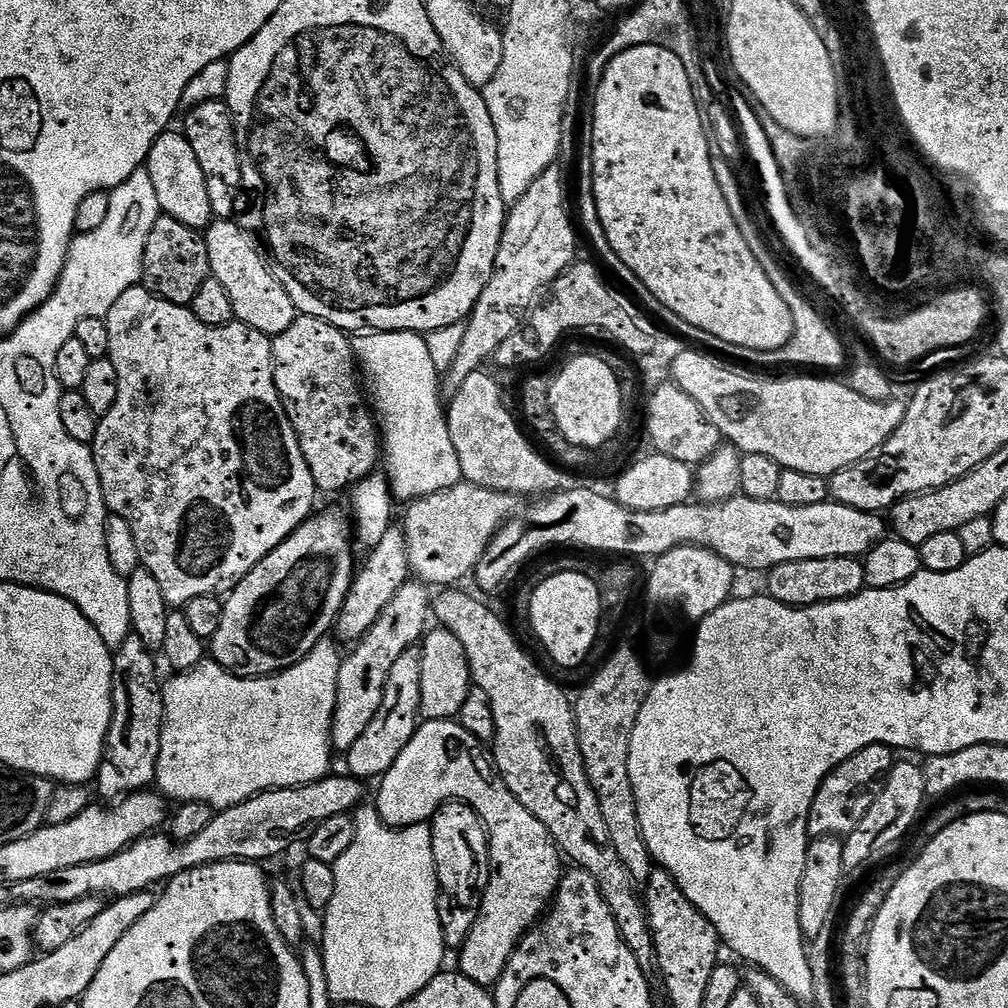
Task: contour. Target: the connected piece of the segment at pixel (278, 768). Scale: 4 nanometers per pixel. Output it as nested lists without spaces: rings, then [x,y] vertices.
[[[320,646],[306,654],[302,662],[273,676],[236,676],[211,658],[188,671],[177,671],[173,680],[162,688],[164,729],[156,767],[160,795],[171,797],[172,788],[168,784],[181,784],[196,792],[224,792],[228,784],[240,784],[239,799],[248,800],[271,788],[297,788],[324,779],[334,757],[330,717],[338,694],[339,669],[340,660],[332,657],[326,646]]]

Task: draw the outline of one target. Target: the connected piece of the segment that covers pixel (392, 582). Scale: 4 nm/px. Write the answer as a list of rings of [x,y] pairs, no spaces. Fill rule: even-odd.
[[[391,526],[383,534],[381,541],[370,548],[367,553],[368,561],[364,569],[355,573],[352,588],[340,607],[334,625],[335,635],[340,635],[344,640],[358,642],[370,630],[380,616],[380,612],[386,608],[386,604],[395,596],[395,592],[403,584],[410,580],[410,569],[408,566],[408,547],[404,537],[403,527]]]

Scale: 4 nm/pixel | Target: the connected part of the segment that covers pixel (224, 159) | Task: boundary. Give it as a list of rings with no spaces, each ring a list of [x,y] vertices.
[[[223,99],[193,104],[187,111],[182,135],[190,142],[194,158],[198,158],[198,166],[202,166],[213,217],[231,220],[234,216],[232,211],[236,208],[236,191],[239,193],[242,188],[241,149],[238,147],[238,129],[232,119],[232,111]]]

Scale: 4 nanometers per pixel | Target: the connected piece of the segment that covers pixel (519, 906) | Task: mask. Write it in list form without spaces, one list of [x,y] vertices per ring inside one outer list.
[[[455,719],[424,720],[410,742],[406,742],[402,754],[398,754],[394,766],[379,777],[379,784],[374,803],[388,828],[428,824],[442,805],[461,800],[478,813],[488,829],[492,876],[484,891],[480,915],[458,949],[458,970],[474,982],[495,985],[504,975],[520,939],[543,917],[556,895],[562,875],[560,849],[546,826],[542,826],[542,822],[538,822],[538,818],[534,818],[534,814],[530,814],[505,786],[489,749]]]

